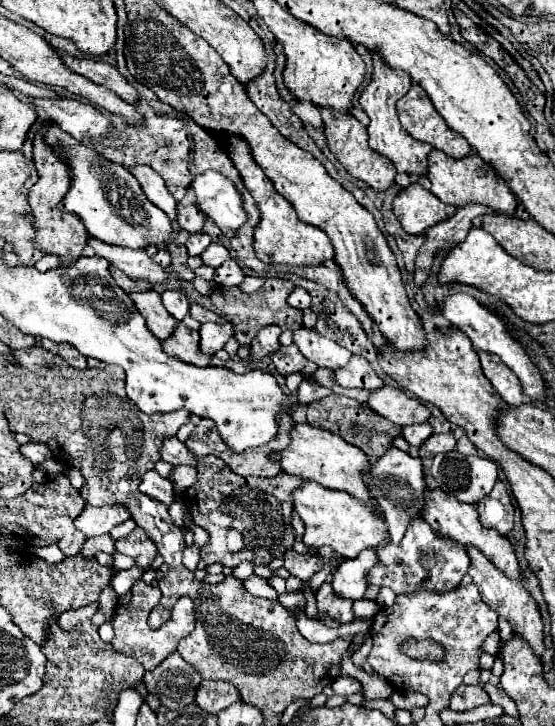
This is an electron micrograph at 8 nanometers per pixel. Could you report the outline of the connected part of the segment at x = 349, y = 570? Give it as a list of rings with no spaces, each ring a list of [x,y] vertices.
[[[364,550],[352,560],[344,560],[334,570],[332,588],[338,596],[362,600],[368,590],[368,570],[376,566],[376,550]]]

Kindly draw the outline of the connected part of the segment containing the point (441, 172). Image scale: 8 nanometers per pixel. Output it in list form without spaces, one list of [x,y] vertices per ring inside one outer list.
[[[432,150],[428,156],[428,178],[432,182],[432,192],[438,196],[444,204],[454,204],[454,206],[466,206],[470,202],[480,202],[490,208],[494,208],[500,214],[512,216],[516,208],[516,198],[512,190],[506,186],[506,182],[496,174],[494,166],[488,166],[476,152],[468,154],[466,158],[450,158],[442,150]]]

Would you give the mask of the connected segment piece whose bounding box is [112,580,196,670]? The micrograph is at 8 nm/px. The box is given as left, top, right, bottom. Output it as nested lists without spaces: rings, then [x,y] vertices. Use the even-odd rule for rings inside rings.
[[[138,580],[124,596],[118,598],[118,608],[116,608],[114,618],[112,618],[112,626],[114,626],[114,634],[116,634],[112,646],[118,652],[122,652],[122,654],[128,654],[128,656],[140,660],[146,670],[154,670],[164,658],[168,658],[176,650],[178,642],[194,630],[194,622],[196,622],[192,600],[182,596],[176,602],[174,610],[172,610],[172,618],[162,628],[150,630],[148,624],[146,624],[146,618],[148,618],[148,614],[159,603],[160,598],[161,592],[158,586],[144,584],[142,580]]]

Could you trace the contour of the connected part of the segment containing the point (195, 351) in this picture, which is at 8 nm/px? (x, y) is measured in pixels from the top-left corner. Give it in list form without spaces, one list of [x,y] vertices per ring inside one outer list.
[[[182,322],[178,324],[176,332],[162,340],[162,348],[170,356],[178,356],[182,362],[194,364],[194,366],[210,366],[210,358],[206,354],[200,354],[200,336],[194,330],[188,330]]]

